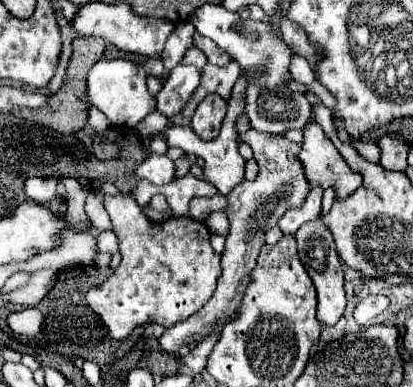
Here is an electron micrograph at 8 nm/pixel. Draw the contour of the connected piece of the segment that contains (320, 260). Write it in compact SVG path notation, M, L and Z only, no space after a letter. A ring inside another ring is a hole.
M319 215L313 221L307 221L305 225L299 227L295 233L297 239L297 249L299 249L299 259L305 265L309 277L313 279L313 285L317 289L317 319L323 325L335 325L343 311L345 311L345 289L343 289L343 271L341 271L341 259L337 255L331 231L327 229L323 215Z

